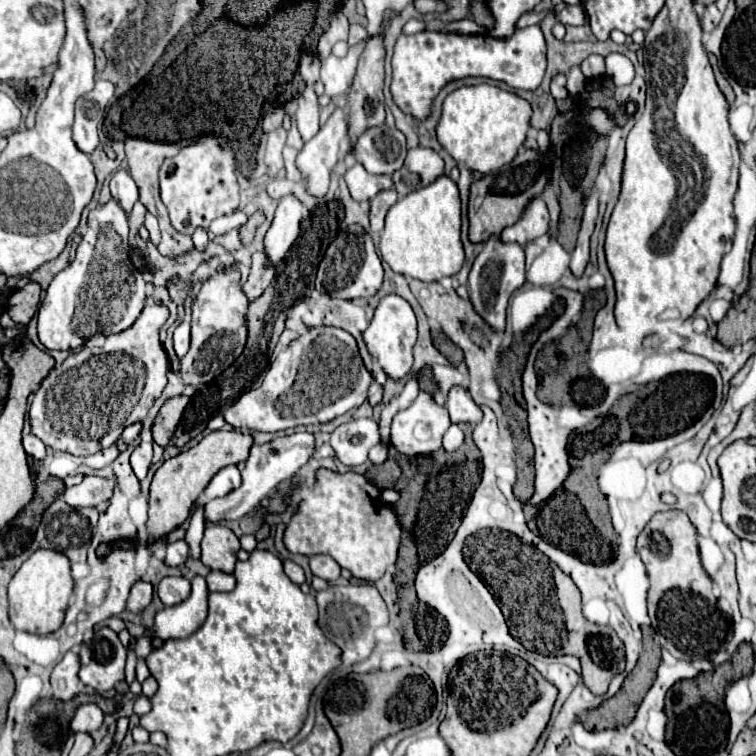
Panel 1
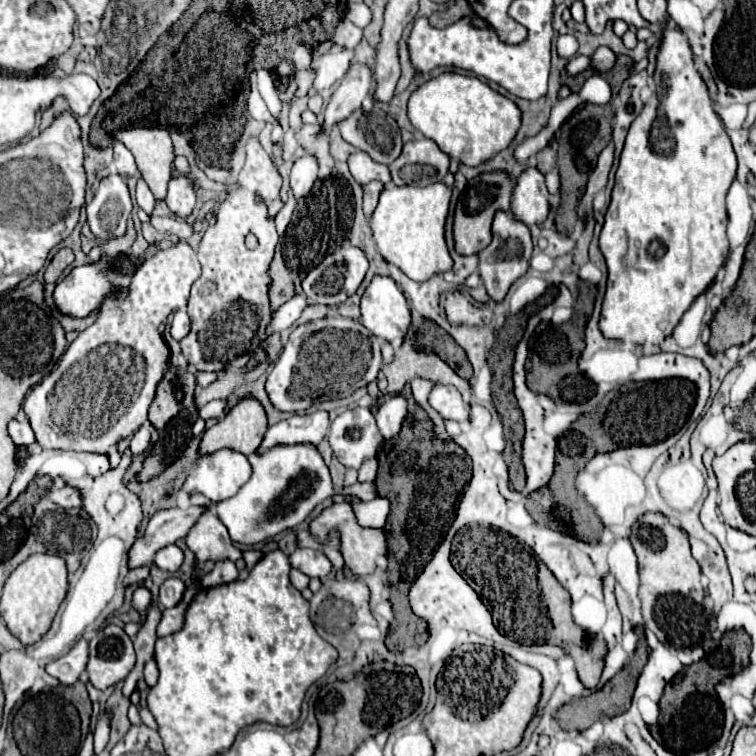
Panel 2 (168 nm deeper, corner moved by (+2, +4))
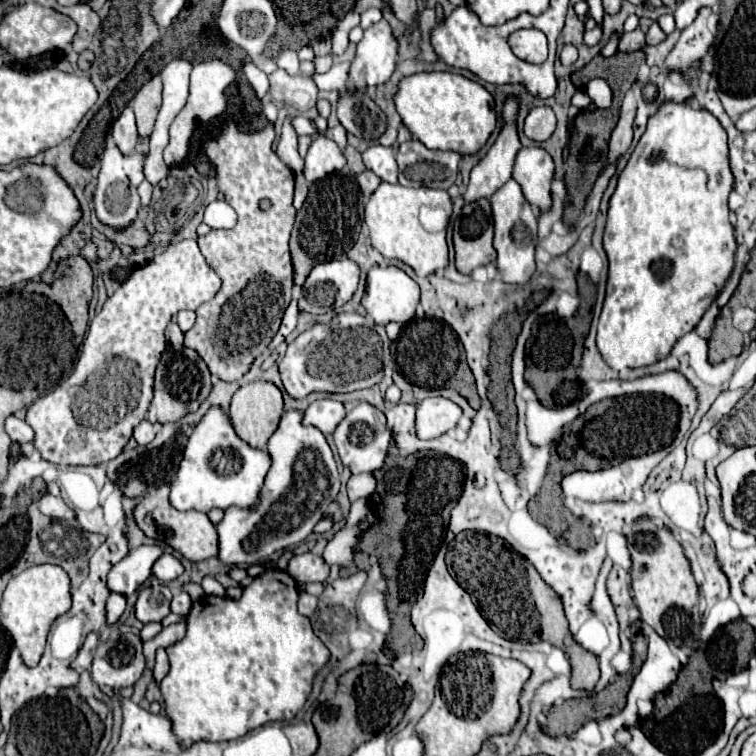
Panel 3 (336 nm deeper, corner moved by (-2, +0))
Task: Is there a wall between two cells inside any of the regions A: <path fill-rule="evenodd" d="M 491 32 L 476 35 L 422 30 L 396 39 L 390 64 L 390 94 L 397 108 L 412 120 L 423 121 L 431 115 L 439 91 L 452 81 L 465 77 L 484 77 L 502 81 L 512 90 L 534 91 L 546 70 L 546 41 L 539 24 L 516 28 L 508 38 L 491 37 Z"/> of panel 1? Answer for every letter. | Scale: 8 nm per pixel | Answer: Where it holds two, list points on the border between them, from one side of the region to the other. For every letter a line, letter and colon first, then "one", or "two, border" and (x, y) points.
A: one

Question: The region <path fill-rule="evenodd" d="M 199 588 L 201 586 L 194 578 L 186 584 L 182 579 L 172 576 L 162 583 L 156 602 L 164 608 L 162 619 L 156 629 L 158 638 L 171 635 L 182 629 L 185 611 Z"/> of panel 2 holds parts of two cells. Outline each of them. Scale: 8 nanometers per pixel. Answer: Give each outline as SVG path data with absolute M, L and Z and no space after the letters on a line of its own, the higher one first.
M170 577L164 581L159 589L158 600L164 609L170 609L178 605L185 594L186 583L182 579Z
M194 578L191 579L188 584L186 584L185 594L183 594L181 602L173 608L164 609L162 619L156 629L158 638L171 635L182 629L185 620L185 611L197 591L199 591L199 588L201 588L201 586L199 586L197 580Z

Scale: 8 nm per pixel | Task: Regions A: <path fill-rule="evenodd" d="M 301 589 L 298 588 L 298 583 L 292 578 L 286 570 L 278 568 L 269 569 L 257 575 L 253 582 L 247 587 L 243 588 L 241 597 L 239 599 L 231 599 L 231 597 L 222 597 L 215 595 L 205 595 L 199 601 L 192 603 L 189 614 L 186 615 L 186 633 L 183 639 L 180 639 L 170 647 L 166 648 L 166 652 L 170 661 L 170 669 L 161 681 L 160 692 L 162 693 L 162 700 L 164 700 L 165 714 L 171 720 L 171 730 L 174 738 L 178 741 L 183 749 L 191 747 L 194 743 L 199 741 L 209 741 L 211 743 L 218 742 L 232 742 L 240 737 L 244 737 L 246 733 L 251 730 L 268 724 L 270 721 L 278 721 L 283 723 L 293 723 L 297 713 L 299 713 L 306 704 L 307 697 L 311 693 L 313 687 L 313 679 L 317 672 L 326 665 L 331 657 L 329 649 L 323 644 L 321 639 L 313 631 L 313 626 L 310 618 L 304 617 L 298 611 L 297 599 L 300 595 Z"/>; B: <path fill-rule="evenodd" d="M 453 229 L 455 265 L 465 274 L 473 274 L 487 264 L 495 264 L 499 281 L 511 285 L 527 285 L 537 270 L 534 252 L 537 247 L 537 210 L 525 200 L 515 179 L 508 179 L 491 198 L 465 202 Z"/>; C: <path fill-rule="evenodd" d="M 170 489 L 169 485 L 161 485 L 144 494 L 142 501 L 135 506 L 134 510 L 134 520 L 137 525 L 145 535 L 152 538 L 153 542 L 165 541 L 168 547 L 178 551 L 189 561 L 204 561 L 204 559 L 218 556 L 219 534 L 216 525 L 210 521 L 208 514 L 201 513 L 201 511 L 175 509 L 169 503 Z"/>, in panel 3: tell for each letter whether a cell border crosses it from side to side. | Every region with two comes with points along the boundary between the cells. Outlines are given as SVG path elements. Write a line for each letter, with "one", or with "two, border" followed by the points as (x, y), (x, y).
A: one
B: two, border (490, 198), (493, 226), (492, 244), (496, 253), (496, 257), (493, 260), (494, 263)
C: one

